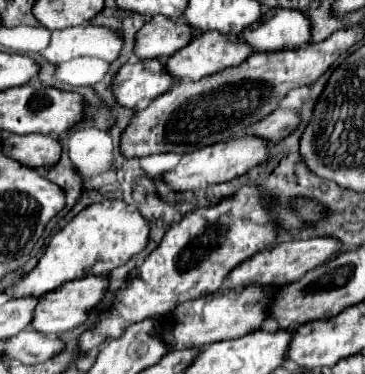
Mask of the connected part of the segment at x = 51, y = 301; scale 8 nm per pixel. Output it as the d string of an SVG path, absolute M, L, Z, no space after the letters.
M83 277L83 279L75 279L69 281L67 285L61 285L59 289L45 293L39 297L39 305L35 307L35 317L31 319L31 327L37 333L45 333L47 337L57 337L67 329L73 329L81 323L85 323L87 313L91 307L95 307L101 299L103 299L103 291L107 287L107 277Z

